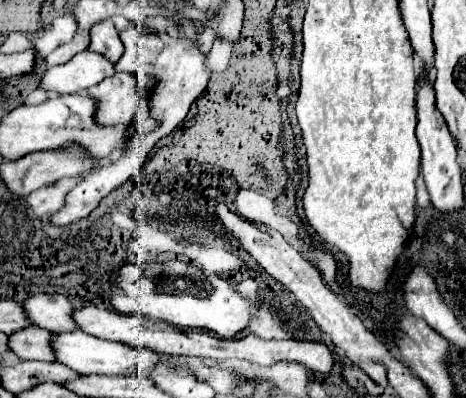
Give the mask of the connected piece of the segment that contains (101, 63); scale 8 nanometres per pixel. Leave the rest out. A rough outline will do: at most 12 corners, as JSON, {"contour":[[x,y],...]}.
{"contour":[[94,51],[48,67],[40,89],[72,95],[100,83],[114,65]]}

